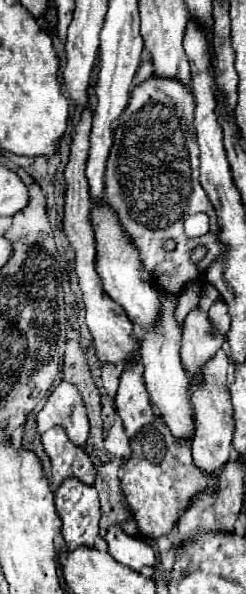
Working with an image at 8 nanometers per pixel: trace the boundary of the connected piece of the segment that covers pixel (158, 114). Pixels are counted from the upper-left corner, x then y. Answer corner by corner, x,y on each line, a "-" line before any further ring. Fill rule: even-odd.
151,75
139,83
129,99
127,109
119,117
119,127
113,135
113,147
107,161
105,199
117,213
121,225
139,247
143,267
155,277
159,289
179,293
187,283
199,282
215,257
225,249
219,239
215,209
199,185
199,147
193,127
195,99
187,85
169,77
-
191,213
207,213
211,231
189,239
183,221
-
163,241
175,241
177,249
165,251
-
195,247
205,247
207,253
199,263
191,261
-
159,275
167,275
159,281

